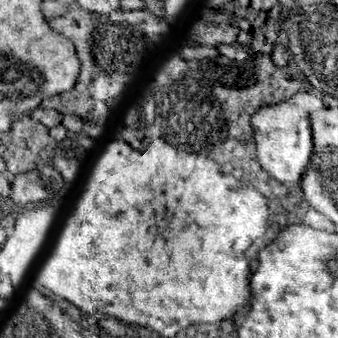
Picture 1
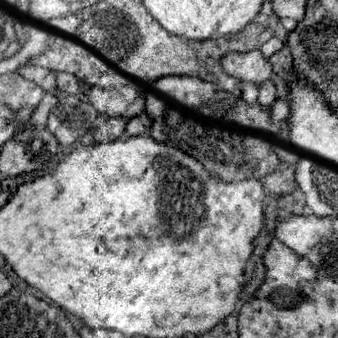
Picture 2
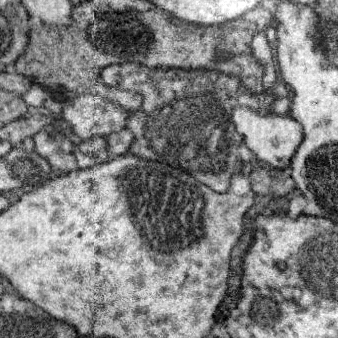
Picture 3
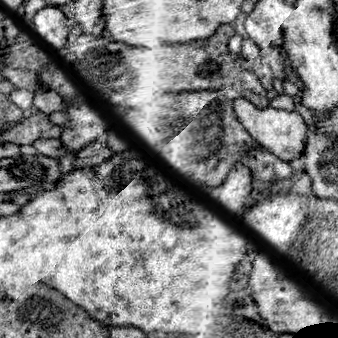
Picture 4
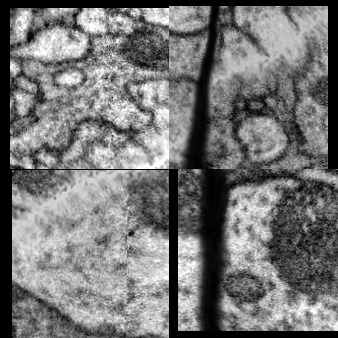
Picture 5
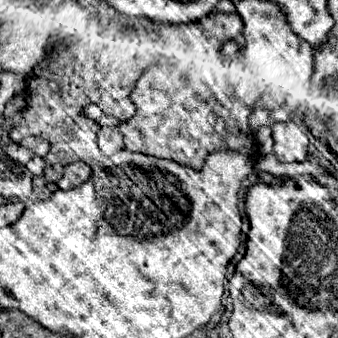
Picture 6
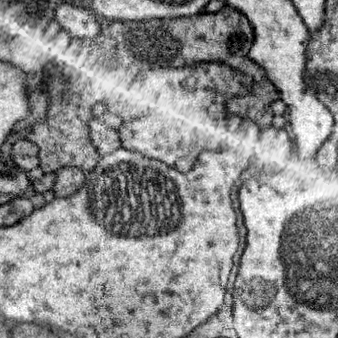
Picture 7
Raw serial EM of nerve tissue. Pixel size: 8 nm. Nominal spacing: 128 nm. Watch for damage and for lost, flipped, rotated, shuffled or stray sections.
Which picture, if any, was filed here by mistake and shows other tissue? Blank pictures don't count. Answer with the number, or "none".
none

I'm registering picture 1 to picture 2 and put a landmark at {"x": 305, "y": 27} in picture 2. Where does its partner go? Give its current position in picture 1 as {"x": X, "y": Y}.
{"x": 281, "y": 14}

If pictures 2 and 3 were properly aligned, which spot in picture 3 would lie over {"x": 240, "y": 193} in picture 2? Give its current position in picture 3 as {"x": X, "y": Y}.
{"x": 233, "y": 205}

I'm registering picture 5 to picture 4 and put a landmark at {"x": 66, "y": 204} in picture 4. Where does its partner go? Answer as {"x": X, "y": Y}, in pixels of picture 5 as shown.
{"x": 91, "y": 201}

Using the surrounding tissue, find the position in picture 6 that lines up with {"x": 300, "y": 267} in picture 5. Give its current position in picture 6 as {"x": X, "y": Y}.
{"x": 309, "y": 282}

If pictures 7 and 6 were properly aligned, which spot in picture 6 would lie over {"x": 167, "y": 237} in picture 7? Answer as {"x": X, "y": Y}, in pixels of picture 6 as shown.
{"x": 167, "y": 236}

